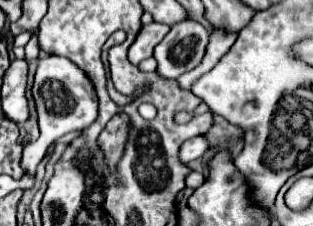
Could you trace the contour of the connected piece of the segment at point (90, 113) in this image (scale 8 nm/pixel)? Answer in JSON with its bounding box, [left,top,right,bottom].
[23,57,99,175]

